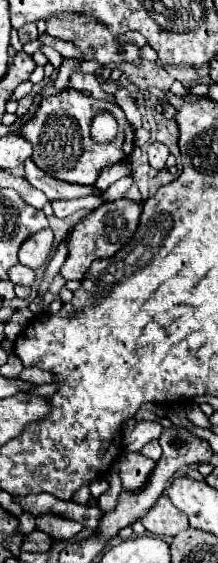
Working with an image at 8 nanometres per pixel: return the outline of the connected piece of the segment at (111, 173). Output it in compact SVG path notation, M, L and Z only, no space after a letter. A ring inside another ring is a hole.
M121 162L121 164L115 164L115 168L105 168L105 172L101 172L101 176L97 178L95 186L101 188L101 190L107 190L115 180L123 178L127 172L127 166Z

